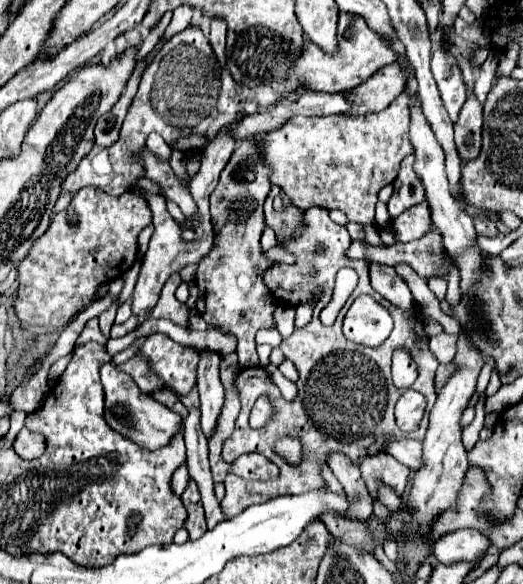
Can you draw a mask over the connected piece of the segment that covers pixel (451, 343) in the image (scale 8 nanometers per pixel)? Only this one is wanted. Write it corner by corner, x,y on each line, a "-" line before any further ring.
440,333
430,339
428,345
434,357
438,359
438,363
444,363
444,365
450,363
450,359
456,353
456,341
458,341
458,335
448,335
448,333

